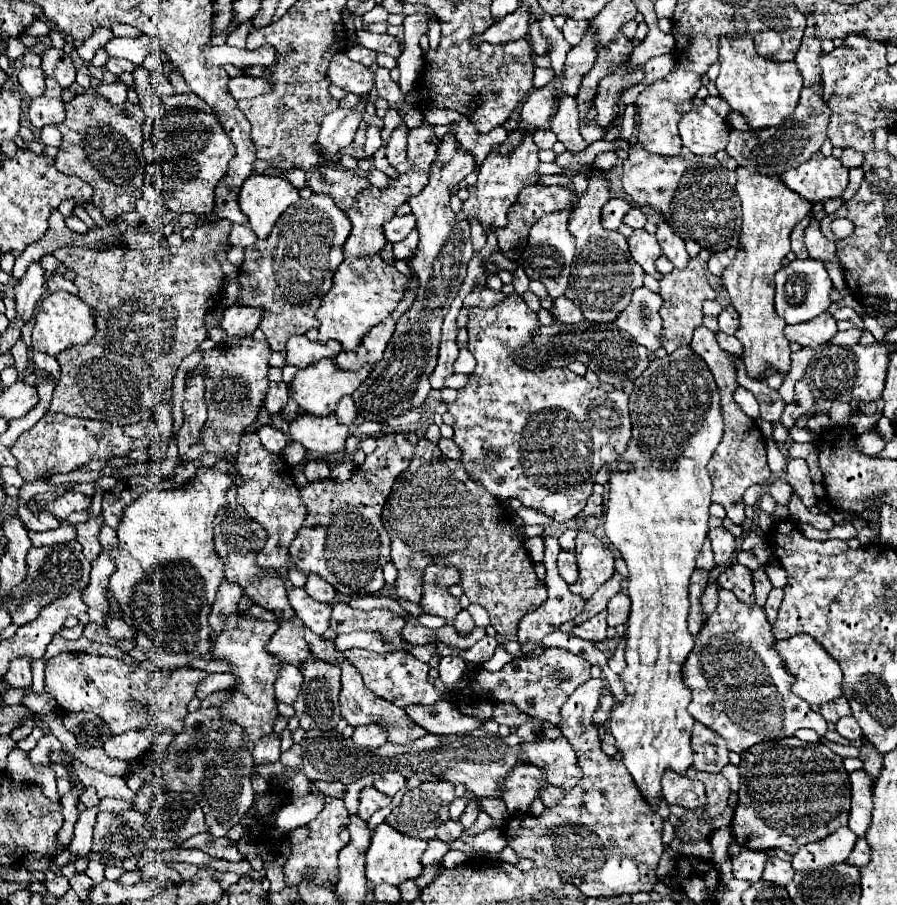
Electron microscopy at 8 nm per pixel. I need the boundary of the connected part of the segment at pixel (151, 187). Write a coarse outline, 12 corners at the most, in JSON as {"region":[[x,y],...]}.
{"region":[[165,104],[145,112],[143,198],[209,214],[235,156],[215,114]]}

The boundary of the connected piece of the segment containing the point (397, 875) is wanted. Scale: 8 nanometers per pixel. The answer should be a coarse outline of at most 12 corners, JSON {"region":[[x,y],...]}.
{"region":[[379,824],[367,848],[373,884],[423,874],[425,840]]}

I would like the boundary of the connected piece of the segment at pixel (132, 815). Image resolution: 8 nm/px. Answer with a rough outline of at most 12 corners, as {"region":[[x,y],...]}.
{"region":[[123,810],[121,816],[143,838],[149,834],[145,814]]}

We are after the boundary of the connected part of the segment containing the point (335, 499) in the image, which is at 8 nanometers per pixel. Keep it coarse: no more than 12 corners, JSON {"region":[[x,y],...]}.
{"region":[[413,432],[383,434],[349,480],[299,490],[289,554],[337,592],[383,590],[381,512]]}

